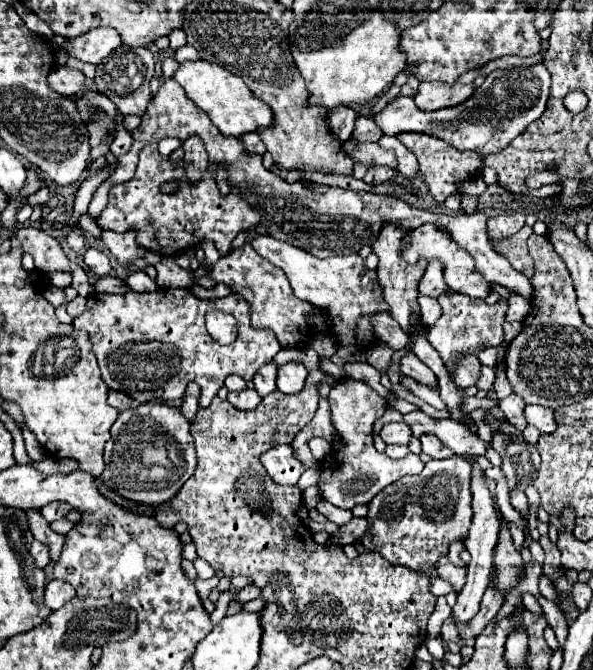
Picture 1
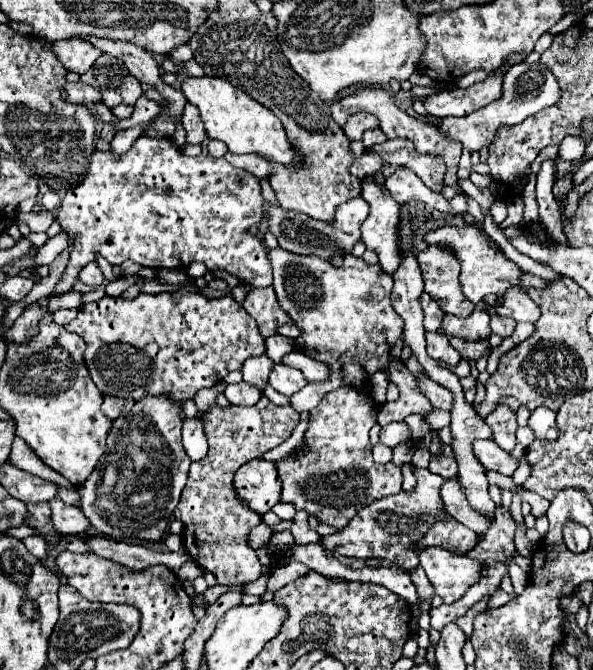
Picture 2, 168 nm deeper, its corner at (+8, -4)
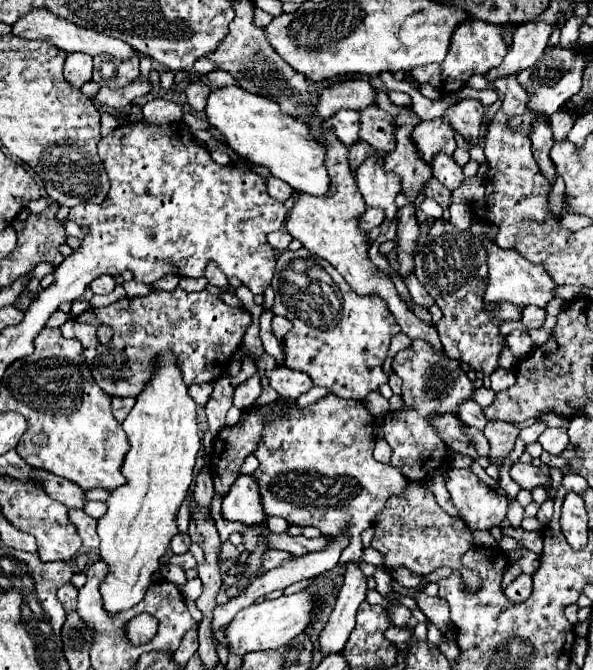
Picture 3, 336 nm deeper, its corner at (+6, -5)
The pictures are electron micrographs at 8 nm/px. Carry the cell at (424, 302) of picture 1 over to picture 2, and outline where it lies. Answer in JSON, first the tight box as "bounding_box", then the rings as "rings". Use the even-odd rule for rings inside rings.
{"bounding_box":[420,294,444,332],"rings":[[[422,294],[422,298],[420,298],[420,302],[422,302],[422,308],[424,308],[424,326],[426,326],[426,330],[430,330],[430,332],[436,332],[436,330],[440,330],[440,326],[442,326],[442,318],[444,318],[444,312],[440,310],[440,306],[434,302],[434,298],[430,298],[430,294]]]}

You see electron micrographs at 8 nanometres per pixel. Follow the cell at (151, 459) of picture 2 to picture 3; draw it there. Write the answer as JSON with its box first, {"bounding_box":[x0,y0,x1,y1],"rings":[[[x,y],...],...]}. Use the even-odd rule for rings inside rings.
{"bounding_box":[98,353,200,613],"rings":[[[160,353],[158,355],[158,375],[152,377],[144,393],[136,397],[136,405],[130,411],[130,415],[124,419],[122,427],[128,435],[130,449],[124,455],[122,463],[122,475],[126,477],[126,483],[110,489],[108,499],[104,501],[108,511],[104,517],[98,519],[98,535],[100,535],[100,559],[108,563],[108,577],[100,587],[104,607],[110,613],[118,613],[122,609],[134,607],[152,583],[152,573],[160,569],[162,557],[170,545],[170,539],[178,533],[176,529],[176,513],[182,505],[182,501],[188,497],[188,489],[192,485],[194,475],[194,463],[196,453],[200,449],[200,435],[198,435],[198,423],[196,423],[196,403],[188,395],[188,387],[182,381],[180,369],[176,367],[176,359],[172,353]]]}

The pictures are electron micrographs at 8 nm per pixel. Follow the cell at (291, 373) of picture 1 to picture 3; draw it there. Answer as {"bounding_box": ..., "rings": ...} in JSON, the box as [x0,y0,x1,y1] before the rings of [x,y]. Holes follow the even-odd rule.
{"bounding_box":[266,365,312,399],"rings":[[[286,365],[266,371],[266,377],[270,379],[270,387],[276,389],[282,399],[296,399],[312,387],[312,379],[308,379],[308,375]]]}

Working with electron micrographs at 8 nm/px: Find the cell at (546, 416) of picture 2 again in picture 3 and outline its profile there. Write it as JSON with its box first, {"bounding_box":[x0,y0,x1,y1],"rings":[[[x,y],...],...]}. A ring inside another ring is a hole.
{"bounding_box":[538,429,568,455],"rings":[[[546,429],[540,437],[538,437],[538,443],[544,447],[544,451],[548,453],[554,453],[558,455],[560,451],[564,451],[564,447],[568,445],[568,433],[566,429]]]}

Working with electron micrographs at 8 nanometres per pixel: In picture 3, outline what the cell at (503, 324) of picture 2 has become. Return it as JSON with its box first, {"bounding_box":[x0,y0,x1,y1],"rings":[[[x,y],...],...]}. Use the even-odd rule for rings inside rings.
{"bounding_box":[506,329,534,359],"rings":[[[516,329],[516,331],[512,331],[512,333],[506,335],[506,345],[514,353],[514,357],[518,357],[518,359],[528,357],[530,351],[534,349],[534,343],[532,343],[530,335],[526,331],[520,331],[520,329]]]}

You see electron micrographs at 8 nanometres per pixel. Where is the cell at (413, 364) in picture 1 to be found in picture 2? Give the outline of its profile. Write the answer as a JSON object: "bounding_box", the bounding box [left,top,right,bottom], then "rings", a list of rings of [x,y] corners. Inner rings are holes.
{"bounding_box":[418,374,454,410],"rings":[[[426,374],[418,376],[418,386],[422,390],[422,394],[432,402],[434,408],[440,410],[450,410],[450,406],[454,404],[454,394],[450,394],[450,390],[438,386],[434,380],[426,378]]]}

